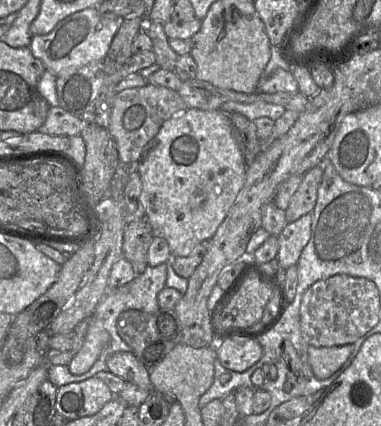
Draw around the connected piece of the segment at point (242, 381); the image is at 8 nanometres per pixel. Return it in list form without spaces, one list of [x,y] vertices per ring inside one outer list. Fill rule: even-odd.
[[[216,358],[214,362],[215,374],[211,387],[200,397],[200,409],[214,399],[223,399],[227,394],[237,389],[251,385],[251,375],[256,370],[257,363],[245,371],[233,371],[222,366]]]

